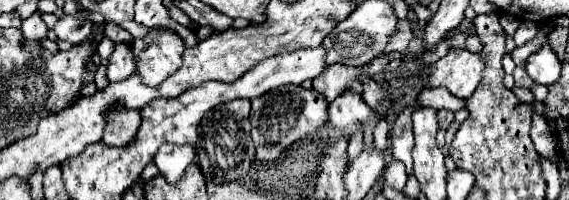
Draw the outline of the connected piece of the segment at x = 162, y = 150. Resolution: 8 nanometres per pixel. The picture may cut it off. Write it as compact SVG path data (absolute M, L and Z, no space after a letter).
M163 143L155 155L155 165L159 173L169 181L175 183L183 177L187 165L195 159L195 149L191 145L171 145Z

